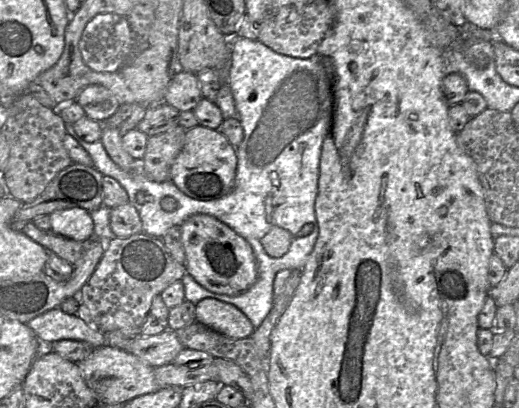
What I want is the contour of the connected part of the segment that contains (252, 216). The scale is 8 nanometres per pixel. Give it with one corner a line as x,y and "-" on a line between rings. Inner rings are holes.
234,37
231,41
228,85
244,138
236,148
235,185
226,196
210,201
197,200
187,196
171,181
151,181
145,175
143,159
134,159
131,168
123,170
110,158
101,141
84,141
70,123
65,124
65,129
89,153
93,167
102,175
117,180
126,190
129,203
139,213
142,229
147,235
163,238
171,227
182,225
192,215
207,214
228,225
250,244
257,262
258,277
247,291
234,296
213,293
187,272
182,282
186,300
196,305
203,299
214,298
232,304
248,317
256,329
274,304
276,274
284,269
302,268
319,236
314,204
318,193
322,144
329,132
334,110
334,65
327,56
297,58
282,55
259,40
-
166,197
176,200
174,211
162,209
161,201
-
273,227
280,227
291,234
289,250
279,258
269,256
262,243

